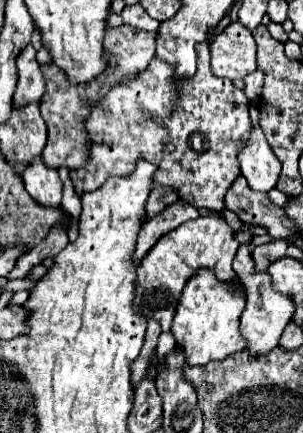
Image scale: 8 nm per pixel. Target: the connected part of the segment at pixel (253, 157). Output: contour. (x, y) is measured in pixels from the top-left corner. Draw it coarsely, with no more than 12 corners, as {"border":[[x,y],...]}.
{"border":[[260,126],[238,156],[242,176],[256,192],[270,192],[280,160]]}

